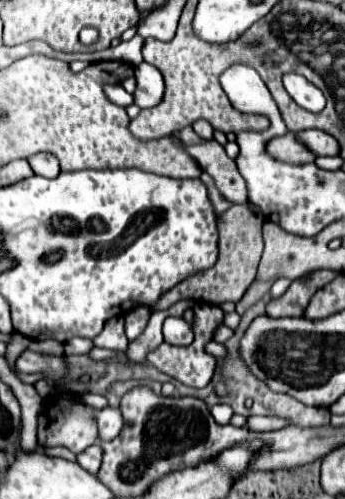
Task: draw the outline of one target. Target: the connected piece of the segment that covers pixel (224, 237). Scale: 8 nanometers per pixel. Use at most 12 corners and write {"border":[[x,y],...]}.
{"border":[[251,203],[219,217],[217,263],[167,291],[181,299],[239,301],[257,275],[263,217]]}

